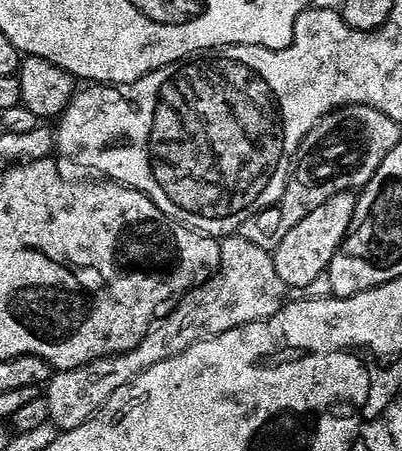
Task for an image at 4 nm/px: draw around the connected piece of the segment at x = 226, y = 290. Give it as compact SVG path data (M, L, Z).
M238 233L228 234L219 243L219 267L215 273L179 296L170 310L152 322L145 337L141 337L133 349L52 374L45 384L50 422L64 431L81 425L94 417L105 401L109 401L111 394L121 389L121 385L133 381L133 377L149 369L149 365L157 365L157 361L179 355L189 349L189 345L202 339L217 337L229 329L258 319L267 319L277 313L284 302L285 288L281 277L277 277L272 252L253 245Z

